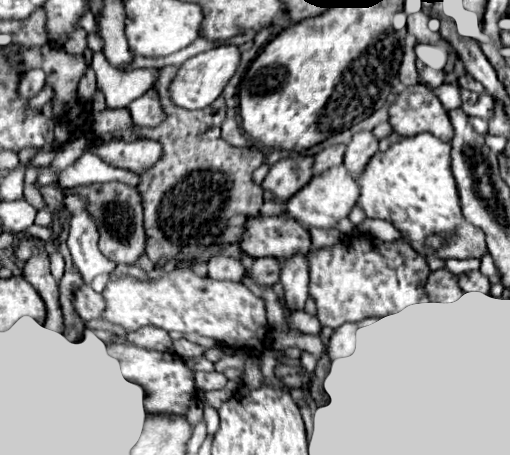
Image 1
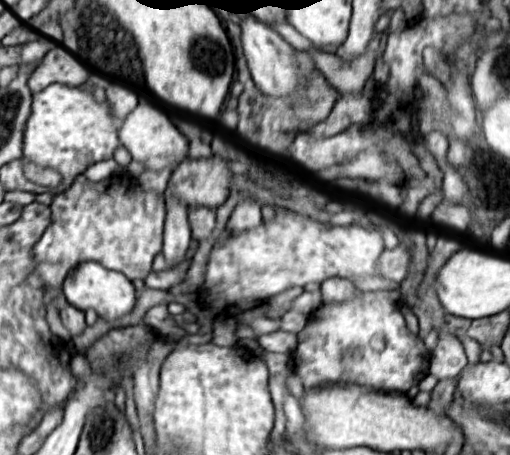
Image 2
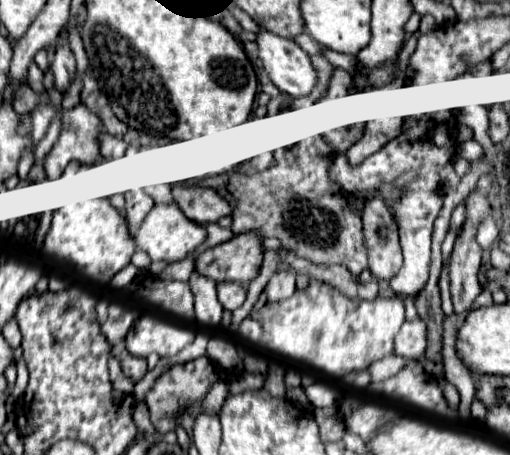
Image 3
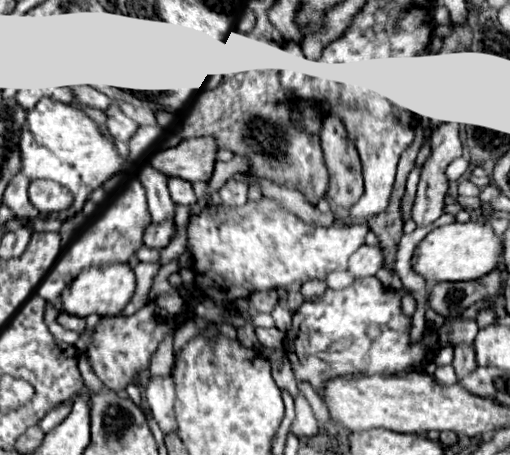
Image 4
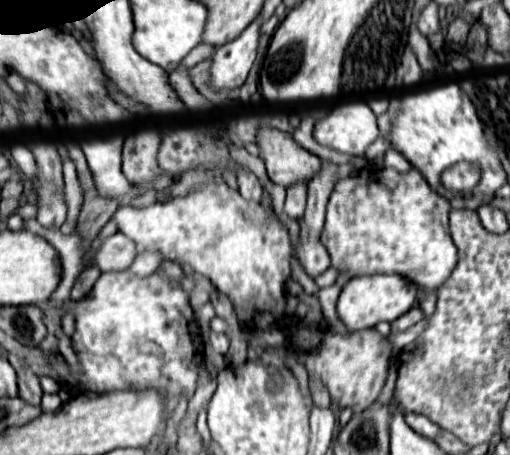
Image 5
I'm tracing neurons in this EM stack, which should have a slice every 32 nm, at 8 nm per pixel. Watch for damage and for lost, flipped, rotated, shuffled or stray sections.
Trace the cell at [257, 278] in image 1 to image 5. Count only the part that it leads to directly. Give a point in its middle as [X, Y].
[296, 196]

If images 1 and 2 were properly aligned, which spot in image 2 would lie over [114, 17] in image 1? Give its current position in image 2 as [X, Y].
[362, 0]

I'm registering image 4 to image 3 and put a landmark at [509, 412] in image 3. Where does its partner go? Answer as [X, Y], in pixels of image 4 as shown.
[465, 315]

